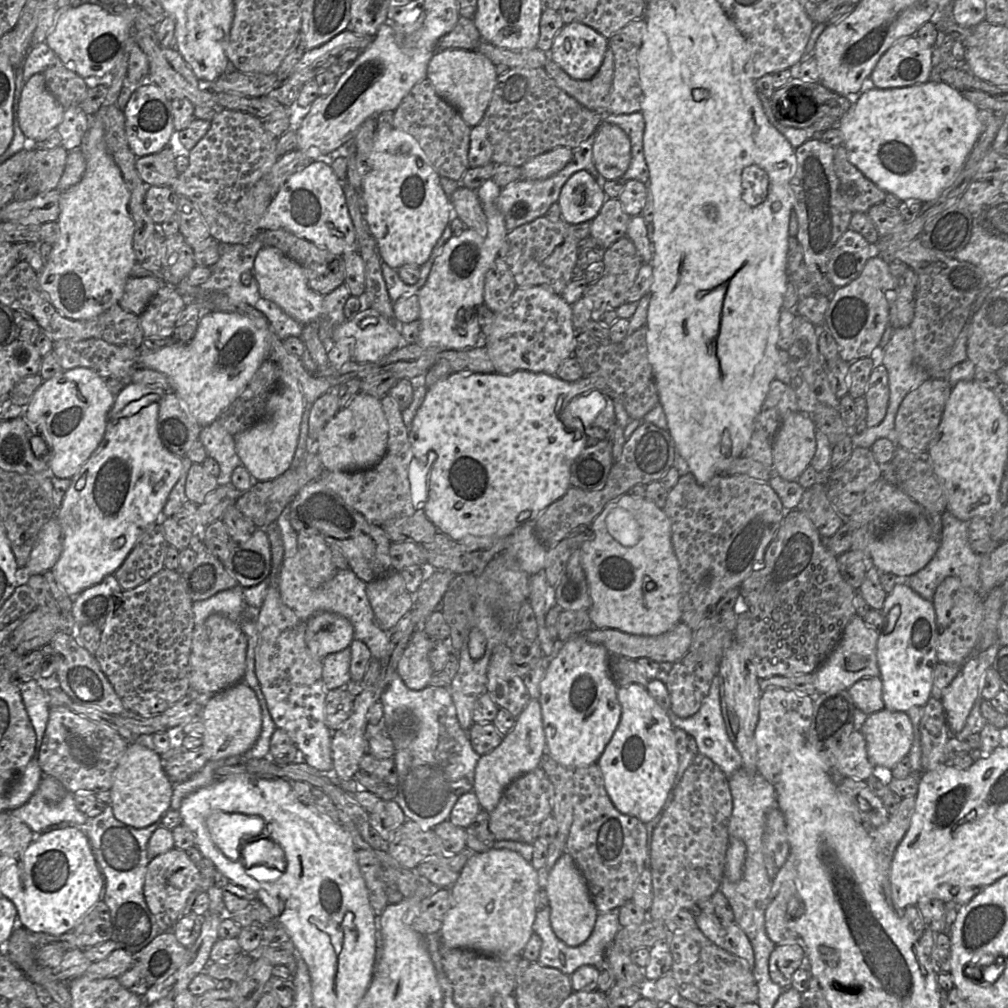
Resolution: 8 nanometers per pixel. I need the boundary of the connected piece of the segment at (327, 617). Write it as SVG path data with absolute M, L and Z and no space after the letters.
M321 611L306 621L305 642L320 659L347 648L353 639L352 624L339 614Z

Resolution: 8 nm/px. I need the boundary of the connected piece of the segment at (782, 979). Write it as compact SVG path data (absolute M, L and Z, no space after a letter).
M779 943L769 957L769 975L782 989L791 986L794 971L805 965L805 952L799 943Z

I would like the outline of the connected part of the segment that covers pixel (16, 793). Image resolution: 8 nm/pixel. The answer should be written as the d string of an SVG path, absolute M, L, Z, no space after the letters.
M35 756L11 784L7 793L6 811L24 805L38 790L43 775L43 771L41 770Z

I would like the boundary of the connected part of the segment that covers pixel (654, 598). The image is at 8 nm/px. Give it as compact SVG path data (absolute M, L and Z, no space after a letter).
M626 493L607 504L591 526L590 537L581 545L580 551L591 597L588 611L593 627L657 636L681 622L680 567L672 545L671 522L663 509L645 497Z

